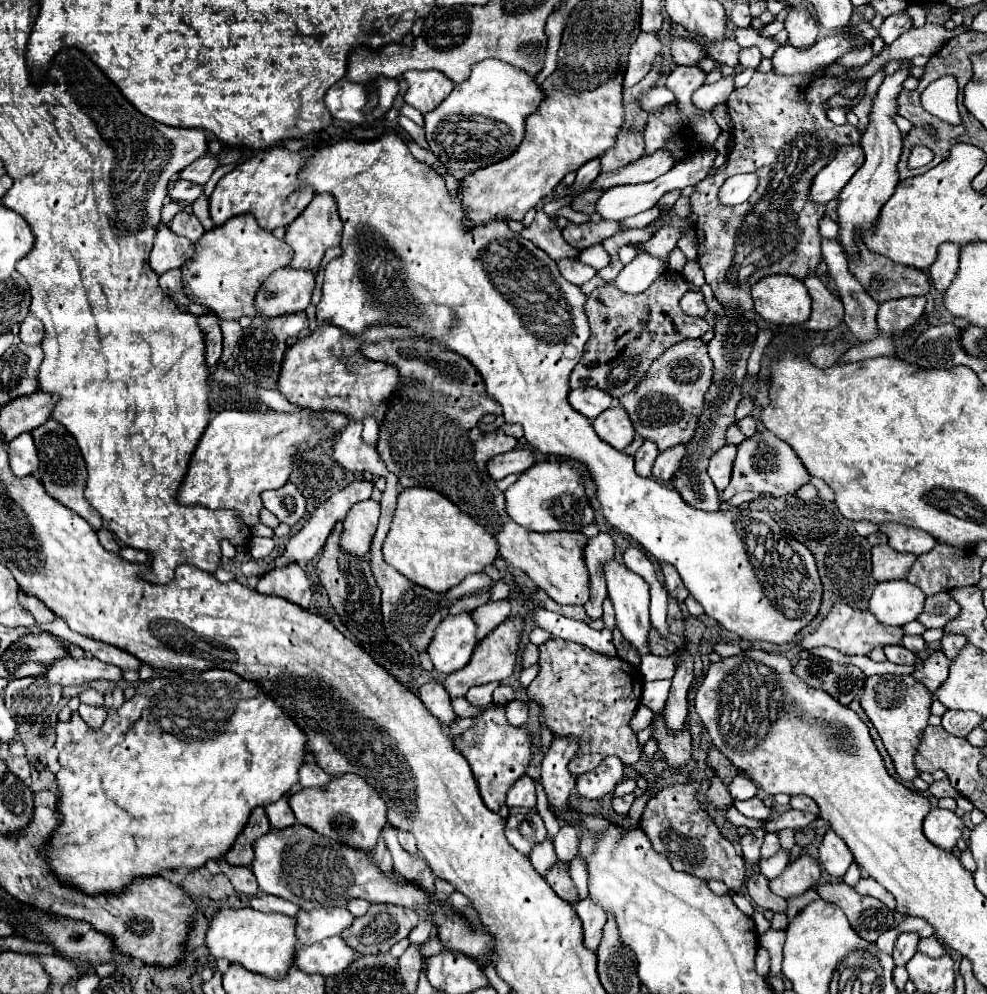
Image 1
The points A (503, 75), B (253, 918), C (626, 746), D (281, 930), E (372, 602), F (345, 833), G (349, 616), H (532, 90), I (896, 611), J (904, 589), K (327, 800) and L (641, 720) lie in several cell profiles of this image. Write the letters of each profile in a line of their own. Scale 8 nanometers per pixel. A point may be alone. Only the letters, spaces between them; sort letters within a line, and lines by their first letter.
A H
B D
C
E G
F K
I J
L

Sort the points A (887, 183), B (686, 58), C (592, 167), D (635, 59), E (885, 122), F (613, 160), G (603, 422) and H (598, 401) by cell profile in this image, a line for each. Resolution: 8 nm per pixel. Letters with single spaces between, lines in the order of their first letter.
A E
B
C
D
F
G
H

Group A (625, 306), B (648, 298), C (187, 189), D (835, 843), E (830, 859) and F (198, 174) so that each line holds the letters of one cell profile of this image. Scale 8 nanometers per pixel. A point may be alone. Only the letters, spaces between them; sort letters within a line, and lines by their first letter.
A B
C
D E
F

